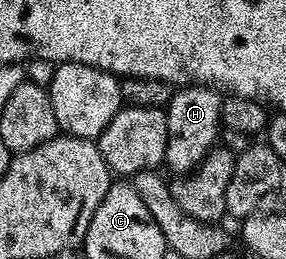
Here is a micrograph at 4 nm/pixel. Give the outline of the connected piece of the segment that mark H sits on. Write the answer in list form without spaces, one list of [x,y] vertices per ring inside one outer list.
[[[186,85],[177,88],[166,106],[168,115],[168,146],[164,165],[172,168],[176,175],[187,175],[198,168],[202,159],[217,144],[221,136],[222,97],[215,89],[206,85]]]

